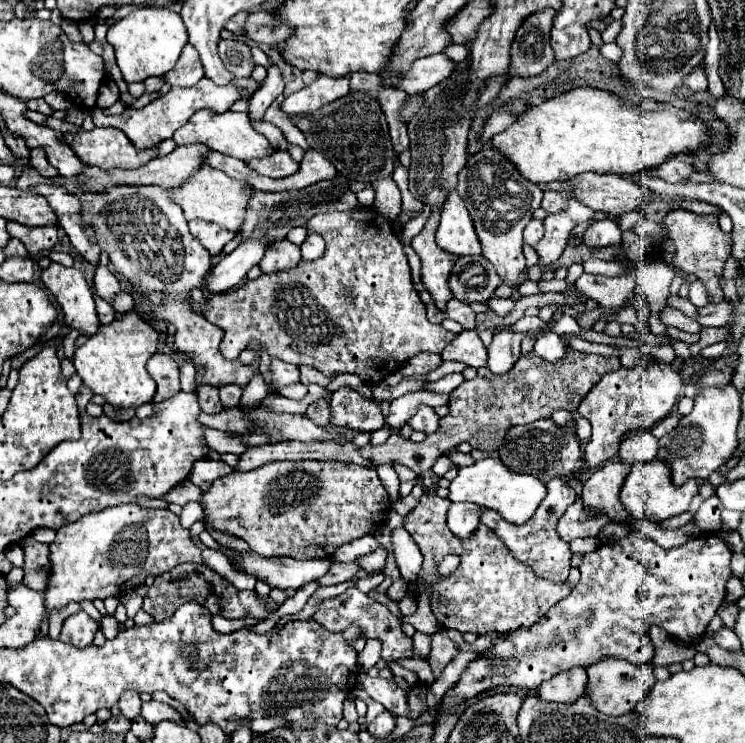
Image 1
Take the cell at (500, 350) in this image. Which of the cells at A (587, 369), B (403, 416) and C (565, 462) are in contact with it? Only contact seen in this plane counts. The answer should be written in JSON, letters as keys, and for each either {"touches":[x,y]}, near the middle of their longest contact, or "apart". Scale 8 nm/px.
{"A":{"touches":[506,371]},"B":"apart","C":"apart"}

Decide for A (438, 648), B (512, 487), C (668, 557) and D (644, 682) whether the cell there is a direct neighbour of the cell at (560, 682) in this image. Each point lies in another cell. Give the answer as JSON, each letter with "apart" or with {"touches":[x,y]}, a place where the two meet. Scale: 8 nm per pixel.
{"A":"apart","B":"apart","C":{"touches":[560,671]},"D":{"touches":[587,679]}}

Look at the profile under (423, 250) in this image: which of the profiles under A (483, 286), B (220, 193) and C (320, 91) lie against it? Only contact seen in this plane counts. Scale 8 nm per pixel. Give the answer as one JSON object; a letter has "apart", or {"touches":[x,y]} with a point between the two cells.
{"A":{"touches":[448,275]},"B":"apart","C":"apart"}

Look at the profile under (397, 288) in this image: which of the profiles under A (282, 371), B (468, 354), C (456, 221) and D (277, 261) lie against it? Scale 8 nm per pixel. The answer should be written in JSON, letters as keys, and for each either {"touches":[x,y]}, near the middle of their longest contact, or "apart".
{"A":{"touches":[284,360]},"B":{"touches":[448,343]},"C":"apart","D":{"touches":[283,270]}}

